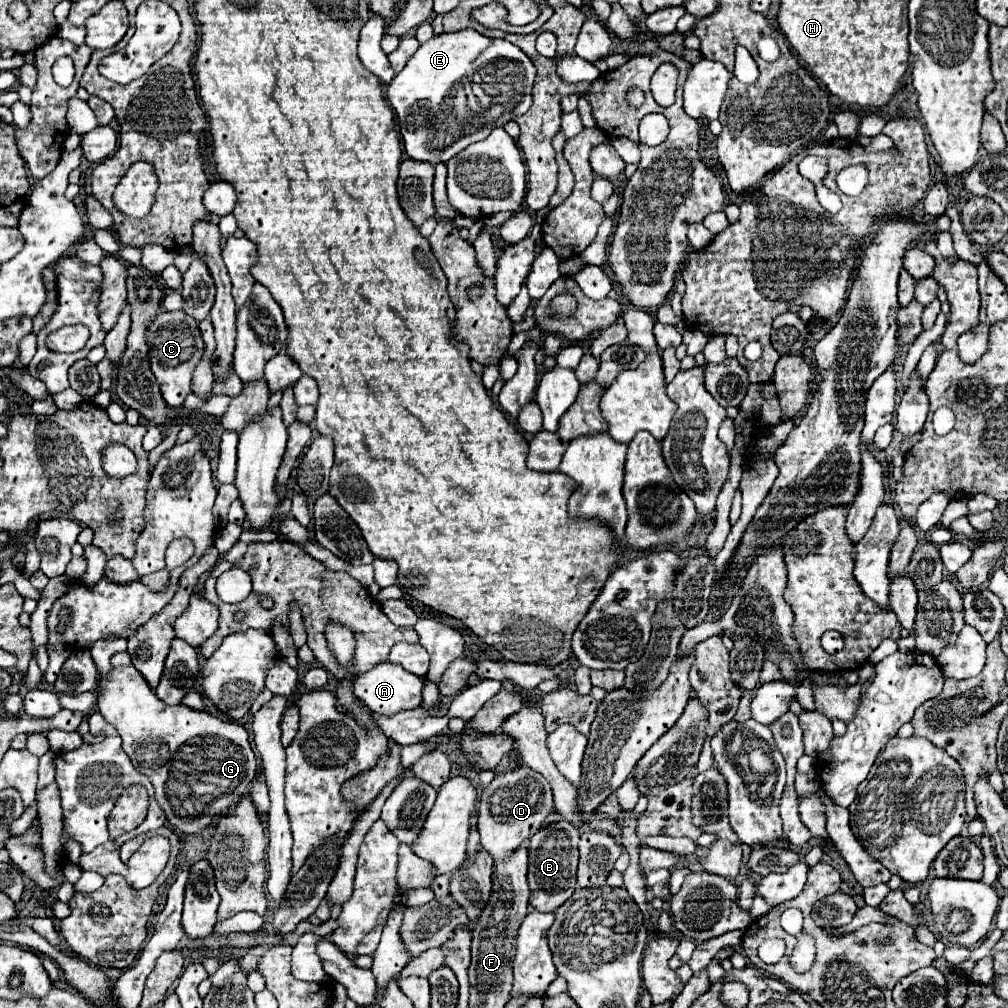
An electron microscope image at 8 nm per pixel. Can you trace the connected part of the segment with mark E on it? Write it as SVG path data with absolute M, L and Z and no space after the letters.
M463 29L455 33L441 33L421 43L405 69L397 73L387 87L387 101L397 113L401 137L409 159L429 161L433 165L445 163L461 149L475 143L479 135L483 137L483 133L469 133L469 129L463 131L465 119L455 113L455 107L451 103L445 103L445 97L449 97L449 89L455 89L457 83L465 81L465 77L471 77L473 73L477 73L477 69L485 67L497 57L509 57L511 61L521 61L521 65L525 65L525 93L529 95L537 75L535 63L509 41L485 37L475 29Z

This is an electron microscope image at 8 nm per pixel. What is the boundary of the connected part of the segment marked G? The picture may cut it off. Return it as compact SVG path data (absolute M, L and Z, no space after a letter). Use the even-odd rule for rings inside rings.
M113 667L113 671L103 681L97 709L103 719L119 731L123 749L131 757L135 769L151 779L155 797L163 807L167 821L171 821L177 831L185 835L201 833L203 829L211 827L215 819L229 813L231 807L235 807L243 799L243 795L251 791L251 783L257 777L257 765L245 727L231 719L215 717L207 711L189 709L187 705L171 707L163 703L161 699L157 699L145 677L135 667Z

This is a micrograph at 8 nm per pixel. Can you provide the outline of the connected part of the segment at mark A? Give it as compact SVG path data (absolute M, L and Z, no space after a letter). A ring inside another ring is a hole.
M383 661L383 663L375 665L371 671L355 677L355 695L373 713L381 713L381 715L391 717L391 715L397 715L407 709L417 709L421 705L423 683L425 683L423 677L405 671L401 665L393 665L389 661Z

